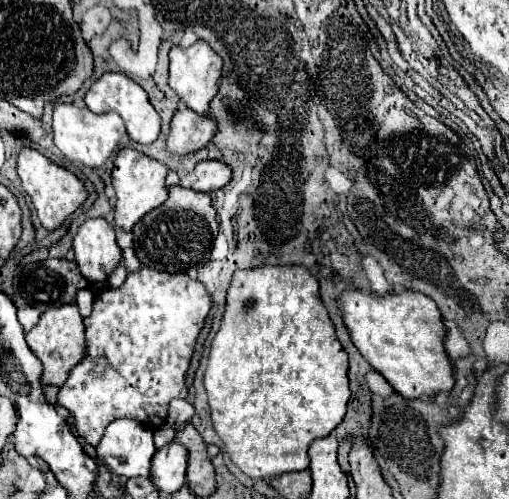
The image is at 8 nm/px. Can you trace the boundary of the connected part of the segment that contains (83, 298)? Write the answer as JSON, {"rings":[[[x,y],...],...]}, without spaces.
{"rings":[[[89,289],[79,291],[79,295],[77,295],[77,307],[81,309],[81,315],[83,315],[83,317],[87,317],[87,315],[91,313],[91,309],[93,309],[93,299],[95,299],[95,295],[93,295]]]}

